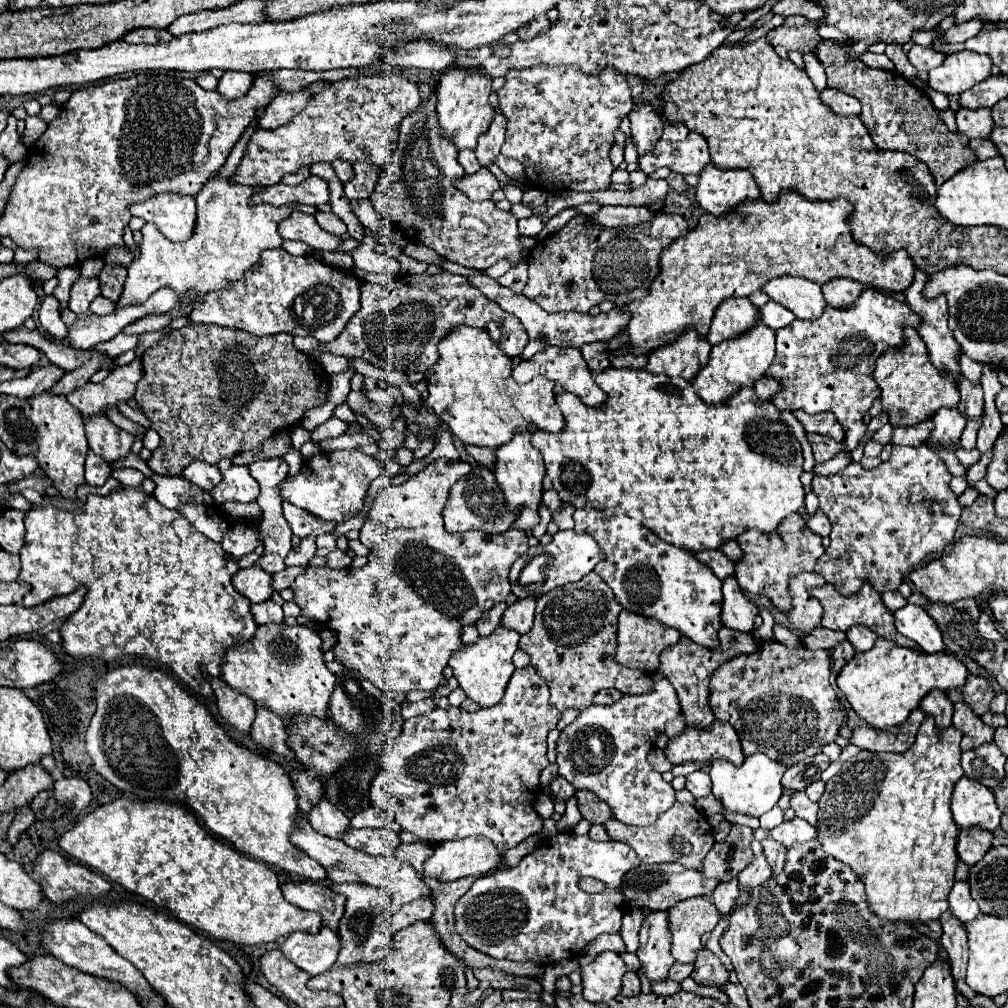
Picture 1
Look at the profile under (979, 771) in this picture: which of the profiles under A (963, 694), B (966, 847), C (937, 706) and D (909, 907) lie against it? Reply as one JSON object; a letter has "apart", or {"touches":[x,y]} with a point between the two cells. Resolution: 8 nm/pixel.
{"A":"apart","B":"apart","C":"apart","D":{"touches":[960,763]}}

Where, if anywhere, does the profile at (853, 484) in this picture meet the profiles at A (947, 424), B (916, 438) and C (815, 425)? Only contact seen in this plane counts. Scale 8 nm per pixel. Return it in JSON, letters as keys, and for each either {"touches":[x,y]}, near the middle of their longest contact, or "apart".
{"A":{"touches":[941,458]},"B":{"touches":[910,445]},"C":"apart"}

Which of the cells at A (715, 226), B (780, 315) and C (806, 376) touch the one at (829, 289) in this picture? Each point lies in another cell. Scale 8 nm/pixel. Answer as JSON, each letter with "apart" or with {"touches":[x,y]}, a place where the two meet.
{"A":{"touches":[845,277]},"B":"apart","C":{"touches":[849,305]}}

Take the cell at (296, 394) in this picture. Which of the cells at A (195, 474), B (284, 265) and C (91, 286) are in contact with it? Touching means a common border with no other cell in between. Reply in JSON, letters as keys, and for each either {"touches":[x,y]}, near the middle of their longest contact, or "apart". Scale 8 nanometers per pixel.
{"A":{"touches":[197,460]},"B":{"touches":[242,330]},"C":"apart"}

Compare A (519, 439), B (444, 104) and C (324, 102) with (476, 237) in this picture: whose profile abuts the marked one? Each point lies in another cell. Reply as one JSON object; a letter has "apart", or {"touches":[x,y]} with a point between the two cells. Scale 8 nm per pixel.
{"A":"apart","B":{"touches":[440,124]},"C":{"touches":[398,131]}}

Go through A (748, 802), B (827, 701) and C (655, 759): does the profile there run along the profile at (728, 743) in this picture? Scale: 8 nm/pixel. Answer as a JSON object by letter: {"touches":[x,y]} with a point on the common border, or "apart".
{"A":{"touches":[728,761]},"B":{"touches":[736,733]},"C":{"touches":[667,757]}}

